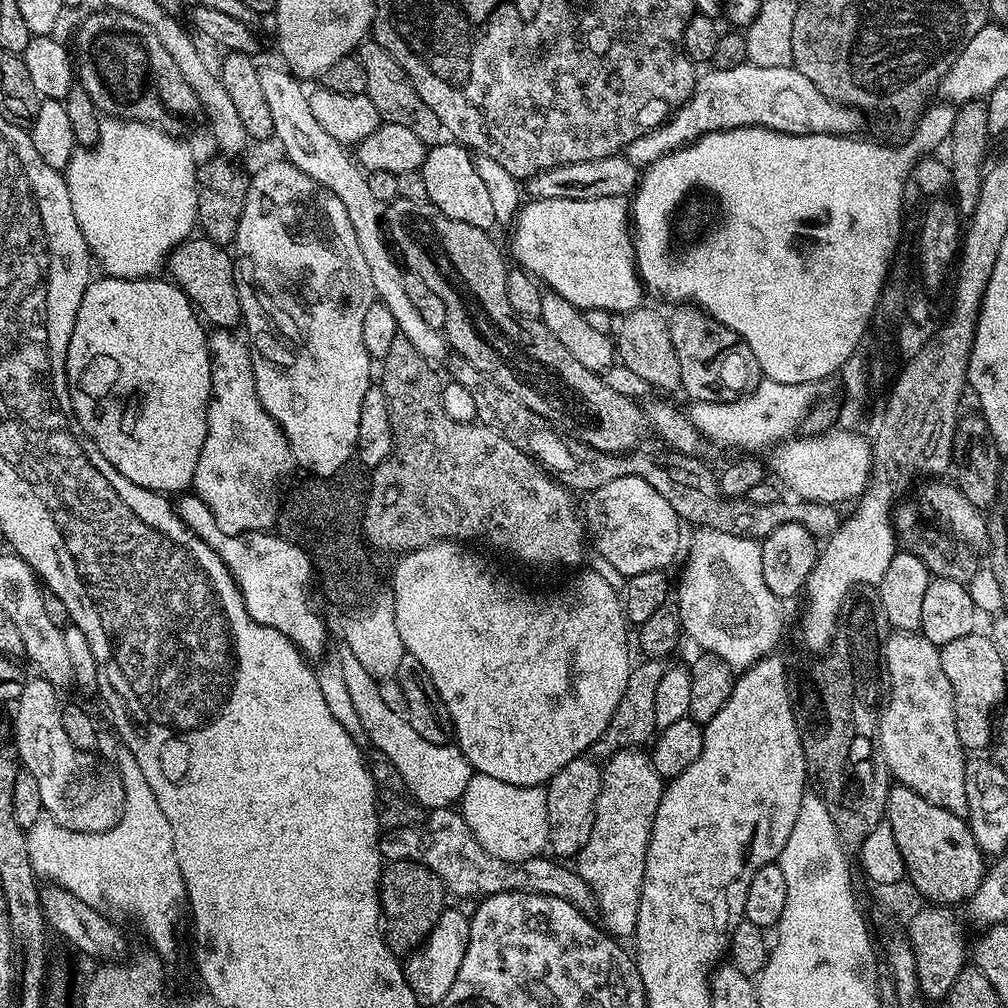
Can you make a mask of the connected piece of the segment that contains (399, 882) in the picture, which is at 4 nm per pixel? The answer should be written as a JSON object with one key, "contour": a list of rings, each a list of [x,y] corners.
{"contour":[[[394,860],[383,865],[380,874],[380,915],[384,941],[394,955],[398,958],[407,957],[408,953],[415,952],[424,943],[430,930],[434,930],[434,922],[438,922],[445,910],[444,896],[446,897],[446,889],[443,882],[438,878],[438,874],[434,874],[426,866],[413,860]]]}

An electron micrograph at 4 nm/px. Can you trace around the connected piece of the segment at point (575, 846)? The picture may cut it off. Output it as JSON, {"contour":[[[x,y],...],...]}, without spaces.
{"contour":[[[587,755],[574,758],[558,770],[546,785],[546,818],[548,819],[548,848],[556,858],[575,858],[586,846],[590,830],[594,826],[596,799],[600,793],[602,768],[595,759]]]}

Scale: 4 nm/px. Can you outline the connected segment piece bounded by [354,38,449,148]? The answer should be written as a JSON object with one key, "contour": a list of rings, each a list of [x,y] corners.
{"contour":[[[371,38],[363,40],[354,55],[360,61],[362,70],[366,70],[366,95],[370,102],[374,102],[374,106],[378,106],[381,121],[406,126],[406,130],[410,130],[417,138],[422,138],[422,142],[428,148],[437,148],[439,144],[449,139],[438,114],[434,114],[434,110],[430,110],[430,106],[422,102],[418,90],[414,90],[402,66],[398,66],[398,62],[394,62],[392,55],[382,46],[378,46],[376,40]]]}

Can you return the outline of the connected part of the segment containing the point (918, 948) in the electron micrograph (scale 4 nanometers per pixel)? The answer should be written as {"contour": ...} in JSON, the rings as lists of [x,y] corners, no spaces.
{"contour":[[[924,906],[913,912],[908,921],[906,939],[916,963],[918,986],[921,993],[929,1001],[947,997],[950,986],[954,986],[954,978],[966,966],[966,944],[964,948],[964,928],[948,906]]]}

